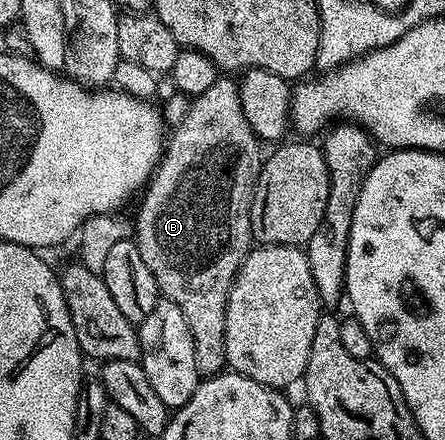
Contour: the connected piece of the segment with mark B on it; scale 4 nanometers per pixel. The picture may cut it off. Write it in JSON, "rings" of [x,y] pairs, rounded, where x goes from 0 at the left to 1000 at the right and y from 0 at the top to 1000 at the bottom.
{"rings":[[[526,175],[485,177],[479,200],[436,216],[427,230],[429,243],[416,275],[382,298],[364,361],[326,425],[312,489],[299,495],[299,548],[317,573],[317,591],[326,591],[335,618],[344,618],[344,636],[360,670],[373,684],[398,691],[398,700],[407,700],[407,718],[416,718],[416,736],[425,736],[443,845],[456,859],[474,859],[483,850],[503,848],[510,832],[510,675],[542,600],[569,566],[564,457],[582,386],[591,380],[593,352],[582,350],[587,325],[560,291],[560,273],[551,273]]]}

